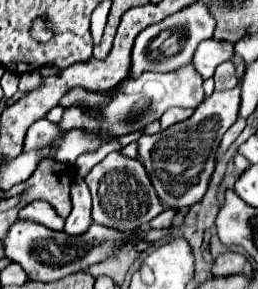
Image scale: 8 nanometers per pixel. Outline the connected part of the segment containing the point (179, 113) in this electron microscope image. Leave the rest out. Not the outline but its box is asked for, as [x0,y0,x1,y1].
[160,108,194,128]

